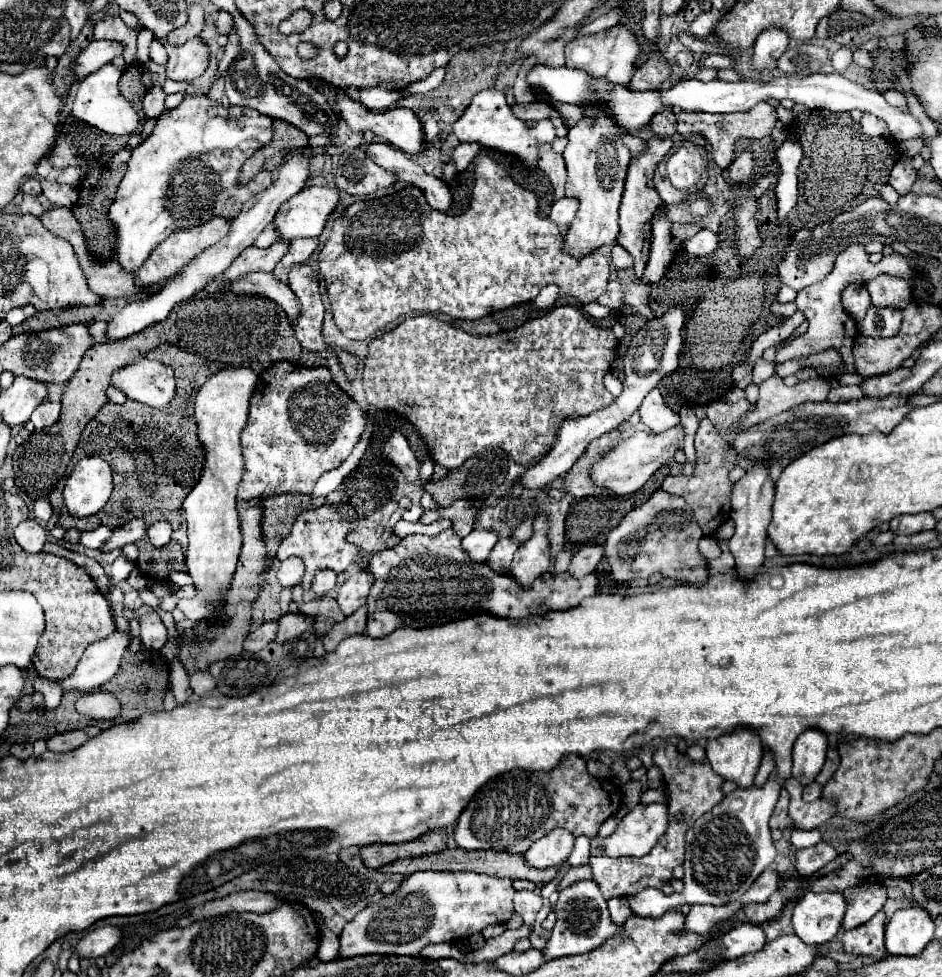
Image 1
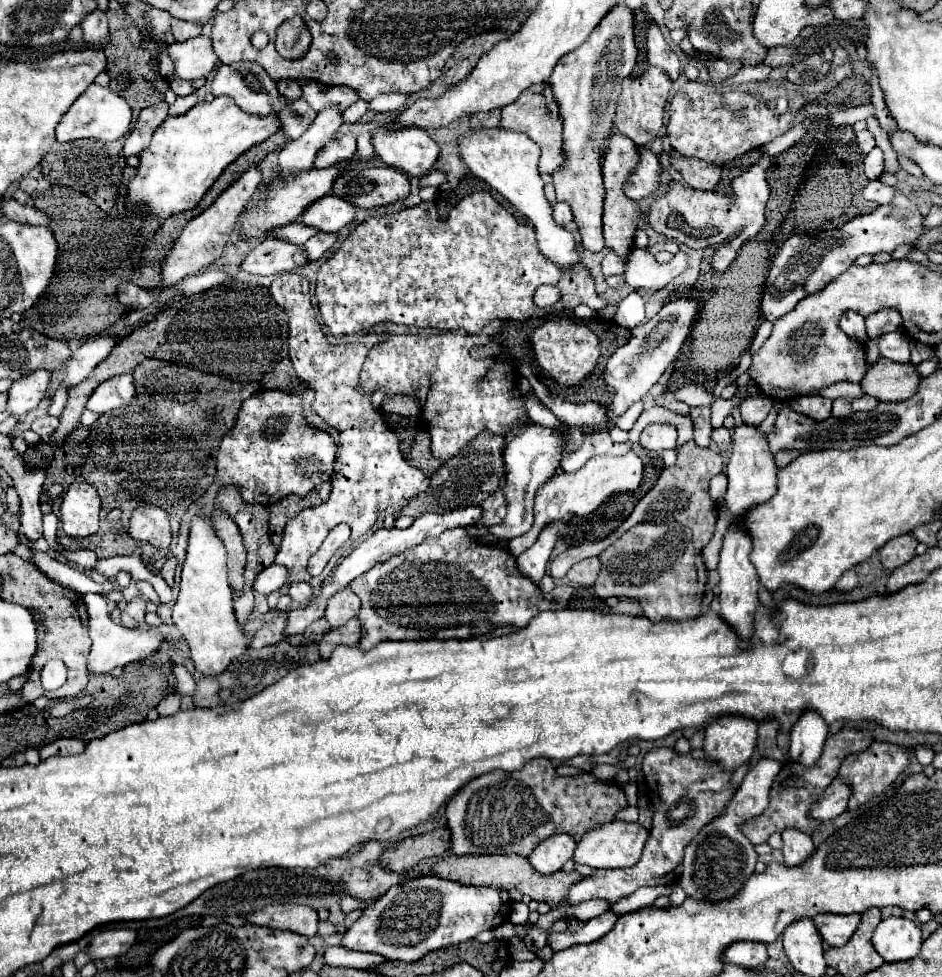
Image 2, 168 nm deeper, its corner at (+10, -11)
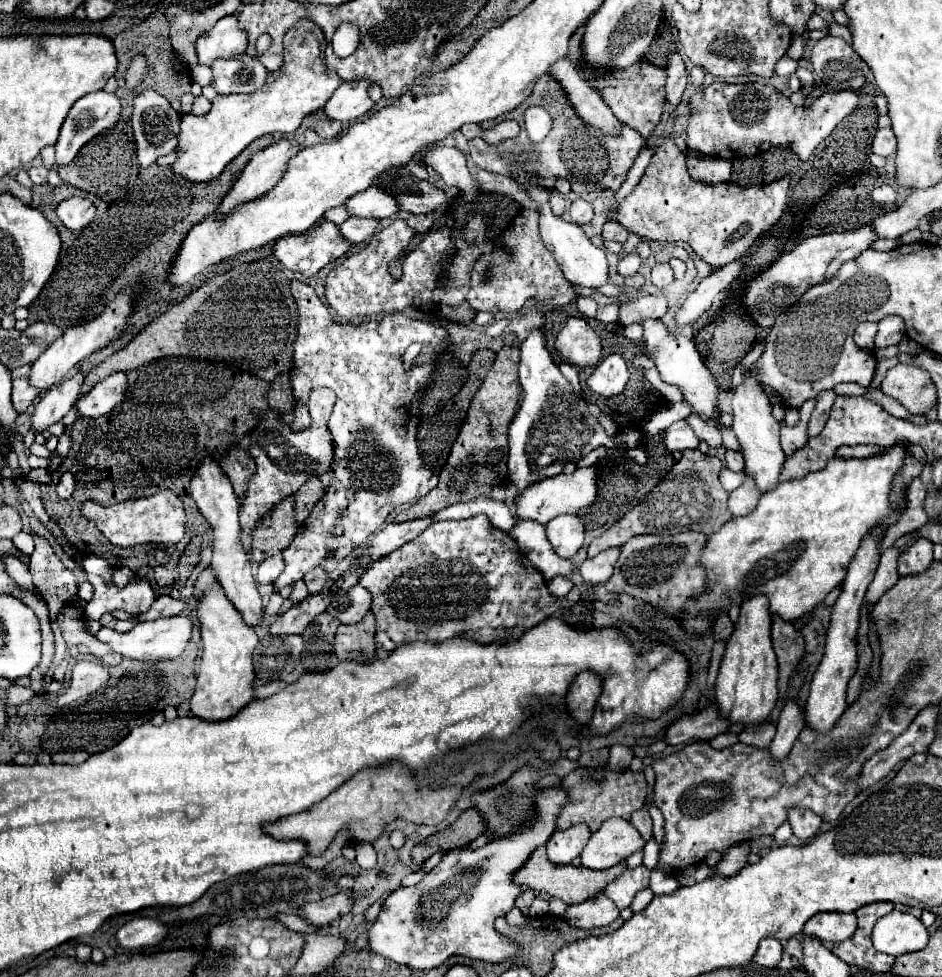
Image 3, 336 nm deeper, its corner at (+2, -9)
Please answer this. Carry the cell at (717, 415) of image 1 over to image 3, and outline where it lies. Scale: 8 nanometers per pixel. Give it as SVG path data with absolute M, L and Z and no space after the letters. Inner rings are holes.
M726 452L726 464L732 472L744 472L744 456L740 452Z

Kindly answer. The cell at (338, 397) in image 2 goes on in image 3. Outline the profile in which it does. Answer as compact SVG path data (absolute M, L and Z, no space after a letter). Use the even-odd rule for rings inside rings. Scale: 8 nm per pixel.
M292 280L292 296L298 304L300 322L294 342L294 364L290 368L294 390L294 420L290 426L310 424L306 404L314 388L322 384L334 390L336 404L328 422L334 440L334 458L330 464L334 478L298 528L292 544L282 552L286 568L274 583L276 590L294 584L310 568L322 566L332 570L336 562L364 546L366 532L374 534L396 506L426 496L438 484L438 476L422 460L416 438L422 396L434 382L432 376L438 364L404 368L402 354L412 342L426 342L438 348L448 340L446 328L406 314L386 314L360 324L340 324L330 316L316 292L300 280ZM336 526L342 526L346 534L340 538L330 536L330 530Z

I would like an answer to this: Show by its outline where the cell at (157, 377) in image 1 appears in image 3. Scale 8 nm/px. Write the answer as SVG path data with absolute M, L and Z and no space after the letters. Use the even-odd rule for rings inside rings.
M116 372L100 380L96 386L90 388L90 392L82 394L76 400L76 410L84 418L98 418L102 414L108 414L116 404L122 402L122 394L126 390L126 374Z

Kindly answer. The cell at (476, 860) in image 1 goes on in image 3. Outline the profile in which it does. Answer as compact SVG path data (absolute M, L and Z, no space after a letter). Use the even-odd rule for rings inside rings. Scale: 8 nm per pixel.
M540 846L530 856L530 860L516 872L514 882L520 884L520 886L526 886L526 888L532 888L536 892L548 892L552 898L562 898L566 904L580 904L580 902L584 902L584 900L594 898L596 894L600 894L610 882L614 882L627 868L625 860L616 864L614 868L608 868L608 870L588 870L584 866L576 868L572 864L566 864L566 866L564 864L552 864L548 860L546 848Z

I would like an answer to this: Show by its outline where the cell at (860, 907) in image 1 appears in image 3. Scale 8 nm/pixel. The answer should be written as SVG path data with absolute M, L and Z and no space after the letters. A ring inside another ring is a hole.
M820 912L804 924L804 934L814 936L822 942L848 940L856 930L856 916L842 912Z

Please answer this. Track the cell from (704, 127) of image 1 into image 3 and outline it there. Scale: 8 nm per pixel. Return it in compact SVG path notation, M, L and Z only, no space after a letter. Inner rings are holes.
M714 82L690 100L692 116L688 122L686 146L706 156L730 160L734 156L756 156L772 146L784 146L798 158L808 160L818 145L858 106L858 96L852 90L826 92L810 106L794 106L788 96L782 96L774 86L750 84L720 84Z

